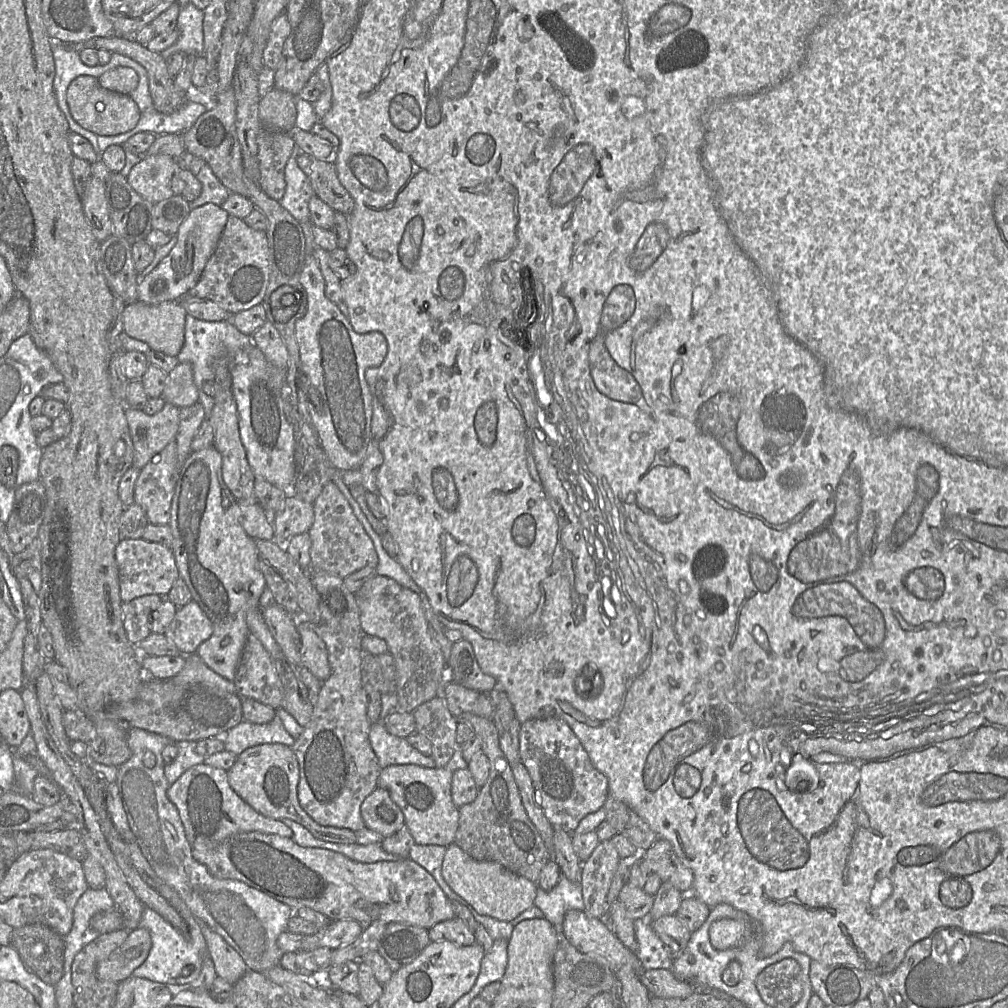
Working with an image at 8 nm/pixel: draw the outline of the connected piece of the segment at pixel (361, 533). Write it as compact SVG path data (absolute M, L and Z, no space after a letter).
M329 480L324 485L313 506L314 520L308 532L312 542L310 569L345 579L368 565L377 567L378 555L373 541L354 515L348 500L334 481Z

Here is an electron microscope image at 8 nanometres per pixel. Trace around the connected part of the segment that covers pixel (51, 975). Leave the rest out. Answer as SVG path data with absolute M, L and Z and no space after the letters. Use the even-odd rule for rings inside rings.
M27 924L15 928L11 935L11 946L20 955L25 967L45 983L55 986L63 975L64 937L43 924Z

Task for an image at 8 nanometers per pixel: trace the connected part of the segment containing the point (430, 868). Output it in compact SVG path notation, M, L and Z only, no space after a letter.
M415 844L410 849L409 859L423 867L435 879L449 900L466 905L463 898L449 887L442 876L442 863L446 850L445 846Z

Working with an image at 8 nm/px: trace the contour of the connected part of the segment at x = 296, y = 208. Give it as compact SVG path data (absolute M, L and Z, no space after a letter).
M295 143L285 166L285 194L279 203L299 222L310 222L309 200L315 195L306 174L297 164L301 150Z

